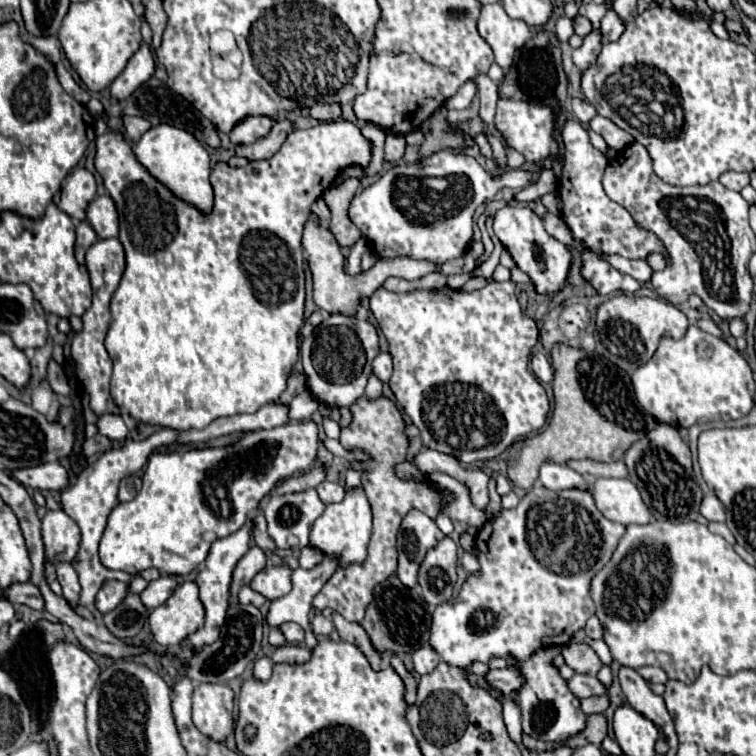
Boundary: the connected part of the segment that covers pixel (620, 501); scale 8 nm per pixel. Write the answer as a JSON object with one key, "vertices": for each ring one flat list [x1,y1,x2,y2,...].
{"vertices":[[598,478,594,482,598,510,618,524,648,524,650,510,640,498,638,488,628,478]]}

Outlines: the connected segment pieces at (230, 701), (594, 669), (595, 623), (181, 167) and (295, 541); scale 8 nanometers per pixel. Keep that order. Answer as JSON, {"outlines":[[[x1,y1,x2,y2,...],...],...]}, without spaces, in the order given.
{"outlines":[[[200,684,192,696,192,722,212,740,224,742,234,730,234,692,226,684]],[[562,646,562,656,564,656,566,664,580,674,596,676,602,666,602,662,594,650,570,650,570,646]],[[590,616,590,620,586,622,586,634,590,636,590,638,602,638,604,636,604,630,602,630,602,624,600,624,600,620,598,620,598,616]],[[158,124,146,130,138,144,134,146,134,154,138,162,162,184,166,184,178,198,194,204,202,212,210,212,212,208,212,186,208,182,210,176,210,158,206,148,192,136,190,132,170,126,170,124]],[[316,490,284,496,274,494,264,508,264,516,268,522,268,534,276,548,286,550,308,546,312,524,324,510,326,504,318,498]]]}

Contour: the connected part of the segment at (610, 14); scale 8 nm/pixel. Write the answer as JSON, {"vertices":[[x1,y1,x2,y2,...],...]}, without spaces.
{"vertices":[[610,8,610,10,606,12,606,16,602,18,602,32,606,32,606,42,618,40,618,38,622,36,624,28,626,28,626,24,618,18,616,10]]}

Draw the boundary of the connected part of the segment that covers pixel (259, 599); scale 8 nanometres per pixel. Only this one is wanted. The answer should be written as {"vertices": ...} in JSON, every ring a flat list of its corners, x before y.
{"vertices":[[242,586,240,594,238,594,238,600,240,600,242,604,254,604,254,606,258,606,258,608,266,602,266,598,264,598,262,594,254,592,250,586]]}

